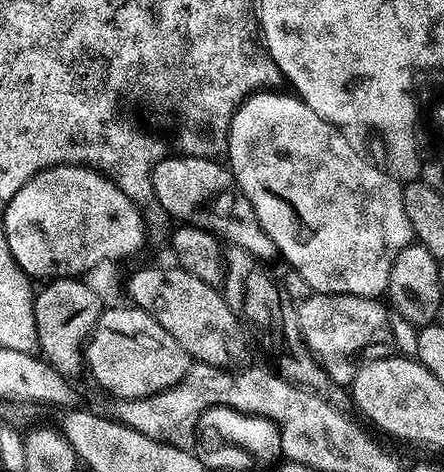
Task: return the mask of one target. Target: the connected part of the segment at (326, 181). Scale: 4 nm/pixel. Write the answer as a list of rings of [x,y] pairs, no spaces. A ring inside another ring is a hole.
[[[266,89],[256,92],[241,102],[241,108],[233,114],[229,120],[229,146],[227,148],[227,166],[233,173],[233,182],[237,188],[251,201],[253,211],[257,215],[257,221],[263,225],[267,237],[275,241],[278,256],[289,262],[288,266],[294,271],[303,273],[303,281],[311,285],[311,289],[318,295],[358,295],[368,299],[377,299],[384,296],[389,289],[391,277],[391,265],[395,265],[395,257],[403,253],[403,249],[414,242],[411,221],[407,221],[407,213],[403,209],[403,197],[401,196],[402,184],[389,174],[388,170],[376,167],[368,163],[355,148],[349,144],[349,139],[344,130],[338,129],[334,124],[328,123],[319,113],[311,110],[296,94],[280,95],[277,89]]]

